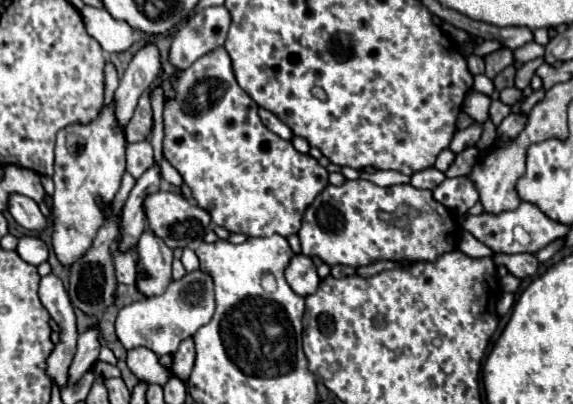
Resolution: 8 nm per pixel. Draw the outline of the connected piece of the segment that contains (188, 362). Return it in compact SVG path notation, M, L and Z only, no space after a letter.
M193 338L183 340L177 348L177 376L181 376L181 380L187 380L191 374L195 362L195 342Z

